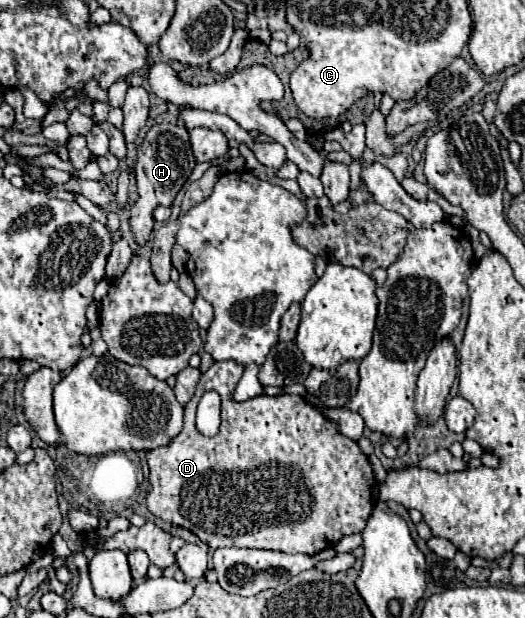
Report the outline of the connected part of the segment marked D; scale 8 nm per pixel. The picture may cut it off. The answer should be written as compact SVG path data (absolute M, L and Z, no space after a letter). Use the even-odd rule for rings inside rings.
M234 360L214 362L210 366L210 370L202 374L202 378L200 378L200 382L196 386L194 396L184 406L184 428L182 428L182 432L174 438L174 442L170 446L162 446L162 448L146 452L148 466L150 466L150 478L148 480L152 484L152 490L148 492L148 498L146 498L148 510L156 518L160 518L164 522L170 522L170 524L176 524L180 528L190 530L192 534L196 534L210 548L220 548L220 546L238 546L240 548L240 546L244 546L244 548L276 550L276 552L286 552L286 554L310 554L310 556L314 556L314 554L322 552L324 548L328 548L328 544L332 548L342 536L348 536L348 534L354 534L354 532L362 532L364 526L366 526L366 520L368 520L368 516L372 512L372 508L378 502L378 482L376 482L376 478L372 474L372 466L370 466L368 458L360 452L358 444L354 440L346 438L344 434L340 434L340 430L336 428L336 424L330 422L330 420L326 420L324 414L318 408L314 408L308 400L304 400L302 396L290 396L290 394L266 396L266 394L260 394L260 396L256 396L252 400L246 400L246 402L232 402L230 394L234 392L236 384L238 384L238 380L242 376L242 370L244 370L244 366L240 362L234 362ZM206 390L216 390L222 396L222 428L212 438L202 436L196 430L196 426L194 426L196 404L198 404L200 396Z

